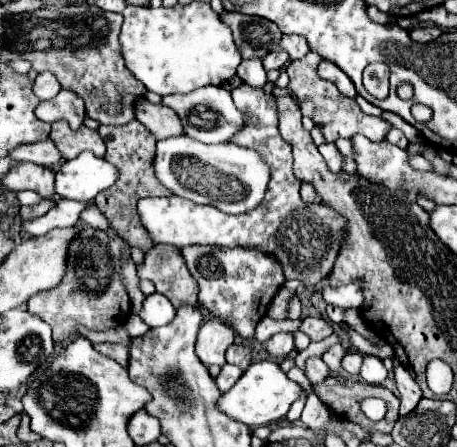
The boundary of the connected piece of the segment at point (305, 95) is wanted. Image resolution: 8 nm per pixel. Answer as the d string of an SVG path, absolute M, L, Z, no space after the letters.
M308 52L302 60L294 60L286 66L286 72L290 76L288 90L290 90L290 94L294 94L298 98L302 114L314 120L314 124L320 128L326 142L336 142L338 138L348 138L350 140L354 134L362 134L362 136L370 138L372 142L382 142L390 124L382 118L374 118L374 116L364 114L360 110L360 106L356 104L356 100L340 94L340 90L332 82L318 78L316 66L320 62L322 62L322 58L316 52Z

